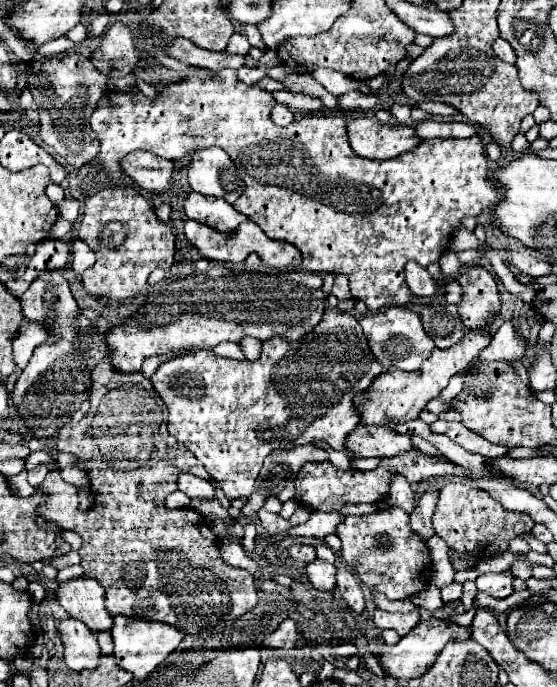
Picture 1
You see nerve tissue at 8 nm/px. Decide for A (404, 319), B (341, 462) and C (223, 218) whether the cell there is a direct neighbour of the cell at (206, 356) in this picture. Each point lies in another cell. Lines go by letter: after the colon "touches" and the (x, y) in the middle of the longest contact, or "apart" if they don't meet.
A: touches (368, 345)
B: touches (341, 452)
C: apart

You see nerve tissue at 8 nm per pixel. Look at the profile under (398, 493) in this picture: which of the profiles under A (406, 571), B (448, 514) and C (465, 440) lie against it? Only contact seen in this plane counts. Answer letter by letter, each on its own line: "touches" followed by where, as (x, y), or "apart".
A: touches (402, 509)
B: apart
C: apart

